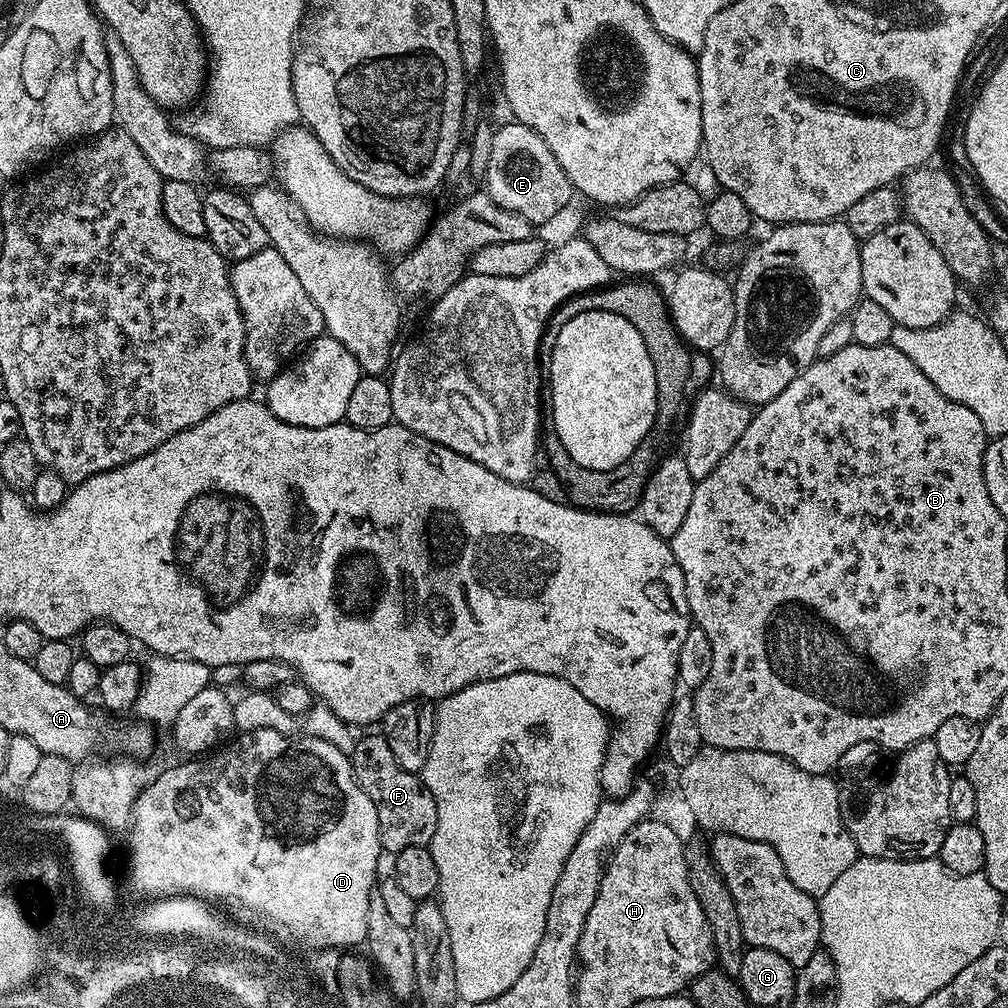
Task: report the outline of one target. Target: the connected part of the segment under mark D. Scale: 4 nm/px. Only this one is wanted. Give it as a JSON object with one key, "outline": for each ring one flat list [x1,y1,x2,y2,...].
{"outline":[[254,730,240,732,236,737,238,738,233,744,225,743,219,750,203,758,188,758,184,760,185,764,176,764,173,768,166,769,161,776,159,773,151,784,144,787,143,794,134,802,132,822,126,832,129,886,142,896,140,898,195,894,208,902,221,900,222,903,229,904,240,912,249,912,250,915,257,916,269,928,268,932,275,934,281,941,297,940,300,944,309,944,312,950,324,948,352,950,356,948,355,944,363,945,366,941,366,910,370,910,370,898,374,895,374,885,378,880,376,867,380,864,382,849,378,810,374,810,374,802,370,802,370,798,366,798,366,794,358,786,352,773,350,756,342,754,337,746,317,736,305,734,288,736,275,730]]}

